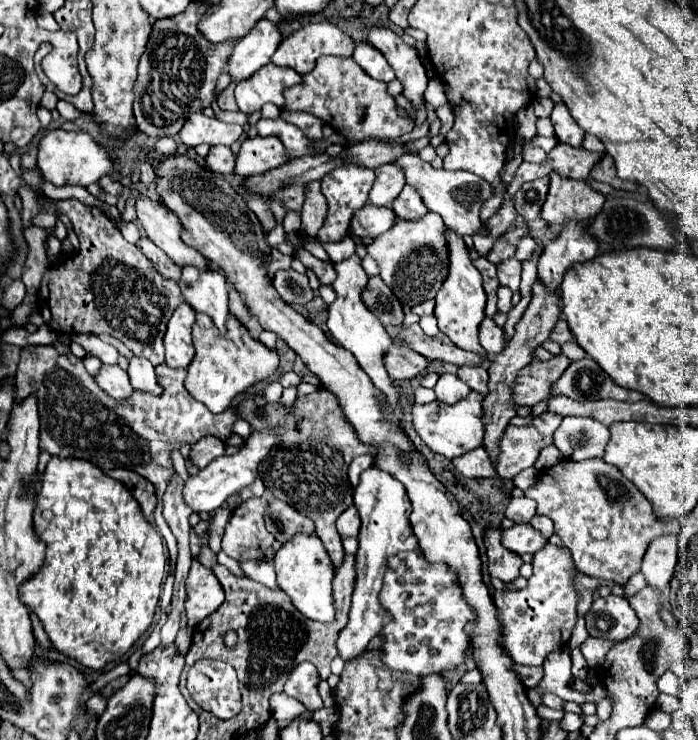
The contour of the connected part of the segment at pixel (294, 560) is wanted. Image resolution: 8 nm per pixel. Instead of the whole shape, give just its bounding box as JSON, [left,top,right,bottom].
[275,535,335,623]

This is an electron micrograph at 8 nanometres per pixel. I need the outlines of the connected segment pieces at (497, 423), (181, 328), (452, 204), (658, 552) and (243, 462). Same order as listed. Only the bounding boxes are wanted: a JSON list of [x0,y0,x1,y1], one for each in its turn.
[[483,277,559,463],[165,303,197,369],[393,153,493,235],[641,535,679,589],[183,427,277,513]]

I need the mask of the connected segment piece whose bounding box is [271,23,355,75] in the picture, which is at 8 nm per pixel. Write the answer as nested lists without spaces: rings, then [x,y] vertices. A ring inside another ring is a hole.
[[[307,23],[281,41],[271,61],[291,67],[297,73],[309,73],[321,55],[353,55],[355,43],[331,23]]]

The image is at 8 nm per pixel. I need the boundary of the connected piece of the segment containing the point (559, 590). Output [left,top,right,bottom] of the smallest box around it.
[493,543,581,665]

